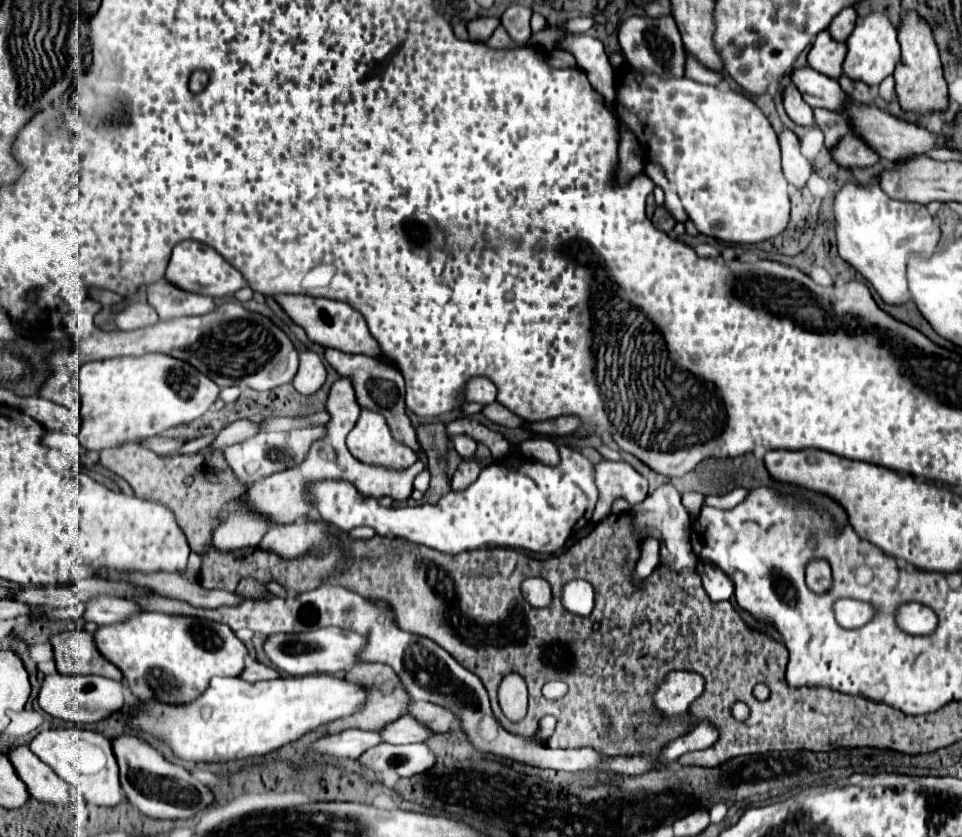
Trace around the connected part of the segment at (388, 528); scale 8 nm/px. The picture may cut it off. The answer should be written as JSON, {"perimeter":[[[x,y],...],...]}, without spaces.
{"perimeter":[[[559,446],[561,463],[557,467],[539,461],[521,459],[519,469],[505,469],[495,461],[485,467],[479,479],[465,491],[447,493],[437,505],[415,505],[401,509],[381,507],[377,499],[363,499],[347,481],[313,483],[311,493],[319,515],[337,525],[343,533],[353,527],[367,525],[379,535],[401,537],[405,541],[457,555],[479,547],[515,547],[533,553],[557,553],[563,549],[569,535],[583,529],[591,521],[597,503],[597,487],[593,464],[578,450]]]}

